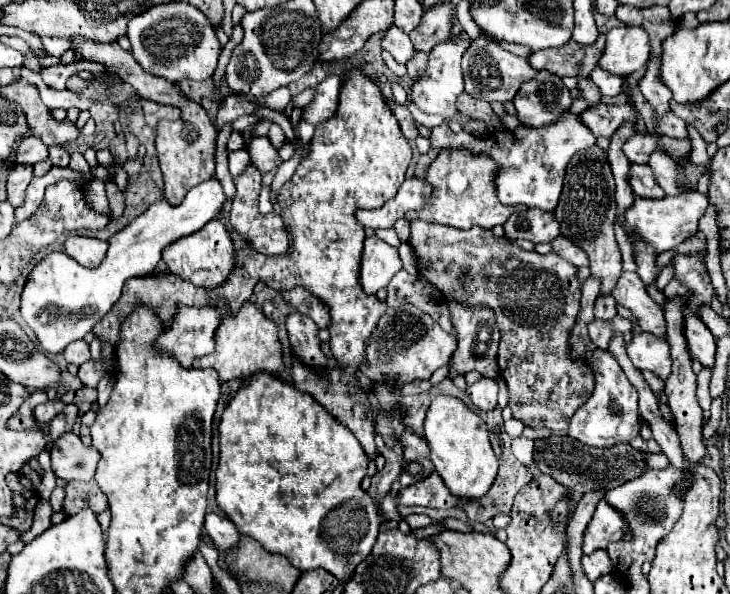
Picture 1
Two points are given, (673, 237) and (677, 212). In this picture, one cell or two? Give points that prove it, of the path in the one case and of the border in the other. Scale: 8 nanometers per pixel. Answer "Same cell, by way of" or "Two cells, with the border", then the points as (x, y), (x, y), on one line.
Same cell, by way of (672, 225)

